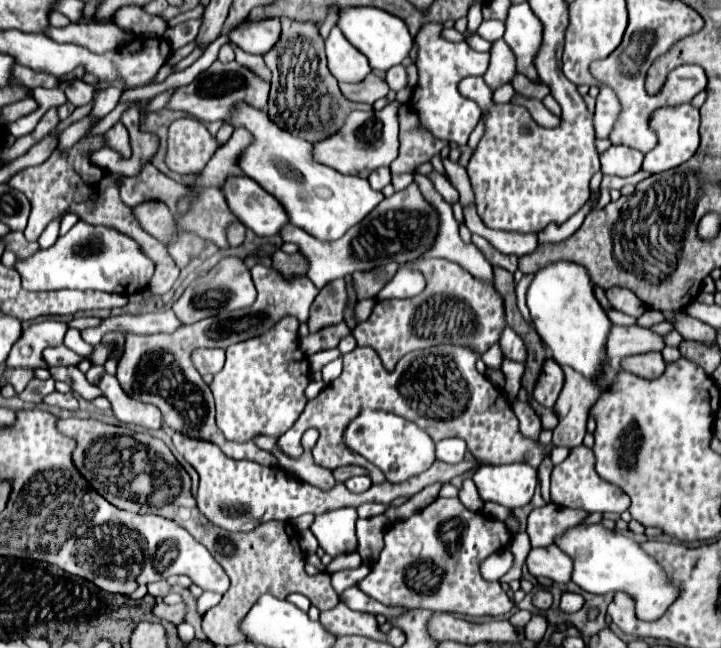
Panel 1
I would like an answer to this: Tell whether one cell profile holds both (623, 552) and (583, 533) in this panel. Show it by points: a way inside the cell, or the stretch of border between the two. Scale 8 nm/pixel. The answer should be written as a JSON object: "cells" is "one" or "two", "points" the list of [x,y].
{"cells":"one","points":[[615,549]]}

